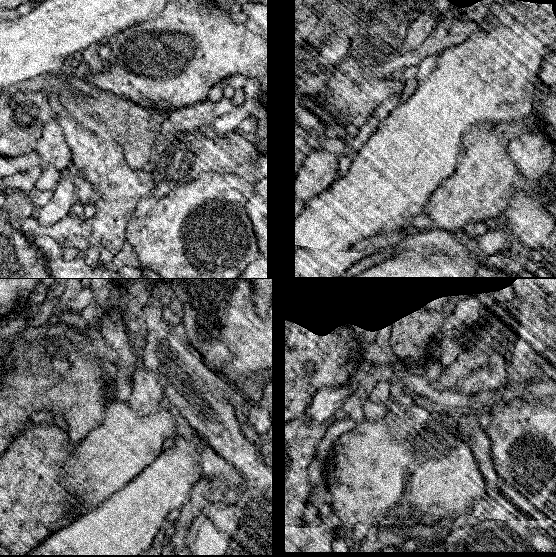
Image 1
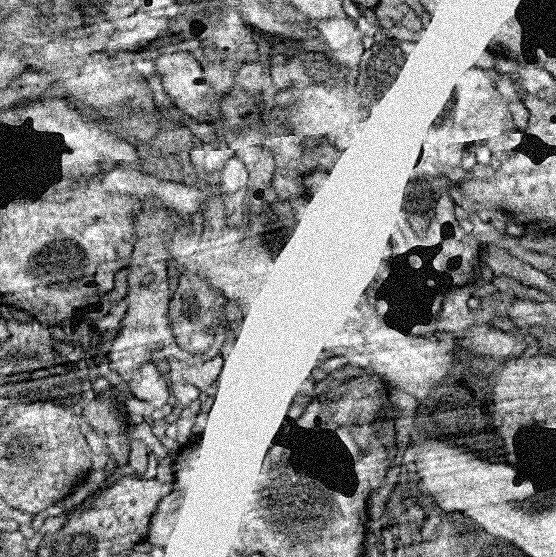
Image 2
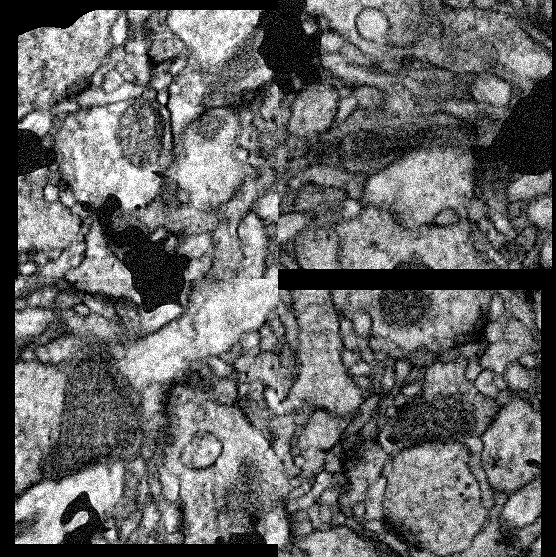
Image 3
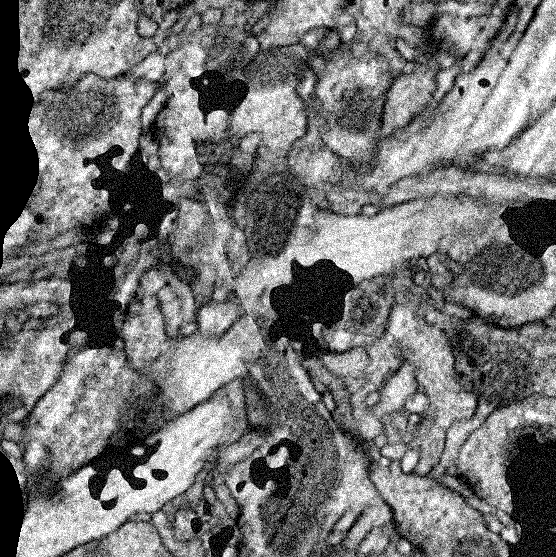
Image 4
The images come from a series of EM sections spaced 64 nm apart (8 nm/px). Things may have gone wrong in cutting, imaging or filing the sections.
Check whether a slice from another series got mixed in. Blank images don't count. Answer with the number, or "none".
none

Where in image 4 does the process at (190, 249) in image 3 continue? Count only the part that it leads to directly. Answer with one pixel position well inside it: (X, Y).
(272, 105)

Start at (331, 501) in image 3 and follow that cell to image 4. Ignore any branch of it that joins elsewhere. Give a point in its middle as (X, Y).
(410, 459)

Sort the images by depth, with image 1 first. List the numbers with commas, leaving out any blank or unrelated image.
1, 4, 2, 3

